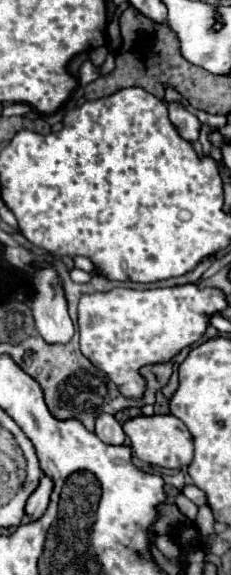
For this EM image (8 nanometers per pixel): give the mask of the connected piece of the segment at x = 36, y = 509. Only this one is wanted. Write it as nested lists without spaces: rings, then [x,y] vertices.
[[[42,477],[38,489],[28,497],[26,501],[26,515],[36,521],[44,515],[46,507],[48,507],[48,499],[50,499],[50,493],[52,493],[52,481],[48,477]]]

